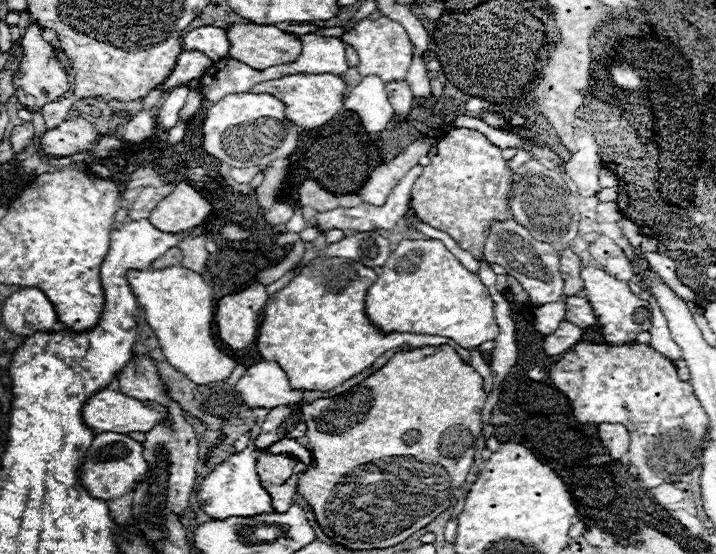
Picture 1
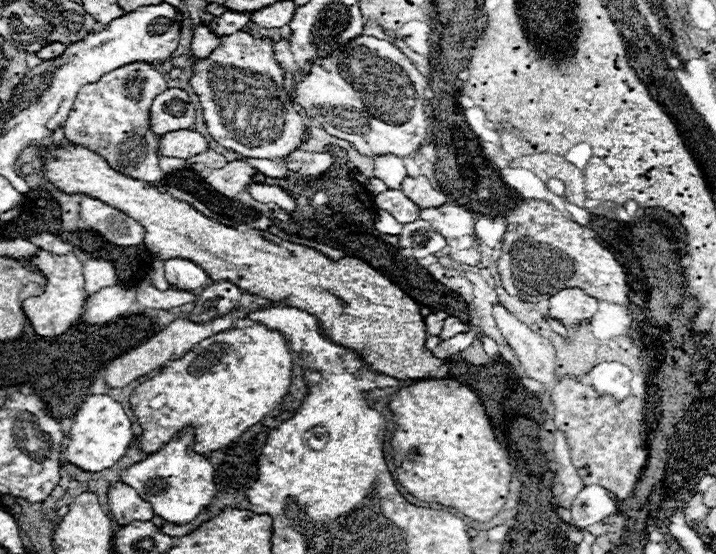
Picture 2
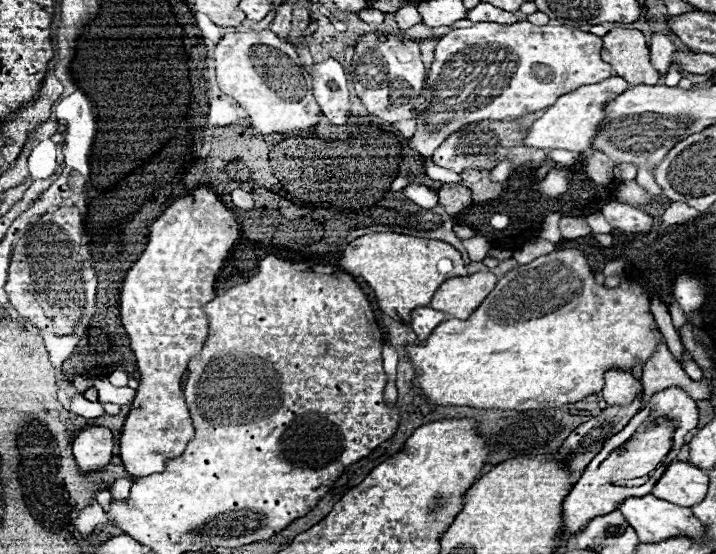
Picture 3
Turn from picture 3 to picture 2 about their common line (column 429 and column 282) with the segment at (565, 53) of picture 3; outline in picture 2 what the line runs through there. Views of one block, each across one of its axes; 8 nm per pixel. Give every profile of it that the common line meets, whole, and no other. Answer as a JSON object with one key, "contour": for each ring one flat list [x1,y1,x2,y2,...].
{"contour":[[236,32,232,36,222,36,222,46,216,48,208,58,198,60,196,74,190,78,190,86,198,94,202,104,202,116,208,126,210,136,228,150,234,150,248,158,286,158,290,152,298,150,302,144,302,116,294,110,290,98,290,86,284,70,274,60,272,42,252,38,246,32]]}

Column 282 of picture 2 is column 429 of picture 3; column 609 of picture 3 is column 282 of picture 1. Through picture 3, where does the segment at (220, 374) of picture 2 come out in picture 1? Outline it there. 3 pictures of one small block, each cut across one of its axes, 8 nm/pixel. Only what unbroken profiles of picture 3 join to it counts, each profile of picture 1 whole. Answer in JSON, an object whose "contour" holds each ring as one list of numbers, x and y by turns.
{"contour":[[316,256,302,272,292,278,282,290,268,298,258,328,256,348,268,362,276,362,288,376,290,388,328,392,342,382,354,378,364,368,372,366,386,350,408,346,440,346,448,344,470,364,467,349,452,339,420,334,380,334,364,312,364,298,378,274,354,260]]}

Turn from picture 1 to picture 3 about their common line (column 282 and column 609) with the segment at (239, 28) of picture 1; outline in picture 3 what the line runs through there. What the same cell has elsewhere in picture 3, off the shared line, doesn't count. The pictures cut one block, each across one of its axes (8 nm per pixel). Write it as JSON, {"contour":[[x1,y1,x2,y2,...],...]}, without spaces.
{"contour":[[612,28,602,36,602,60,628,84,658,84,660,74,650,62,644,34,638,30]]}

